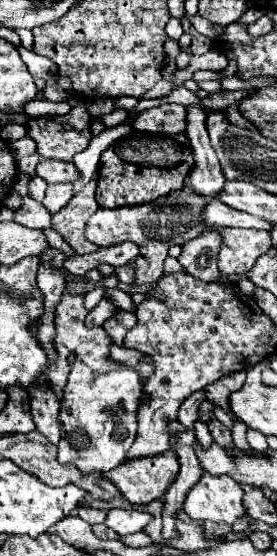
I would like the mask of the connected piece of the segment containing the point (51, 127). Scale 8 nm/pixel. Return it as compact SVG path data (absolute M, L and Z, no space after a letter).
M76 104L66 116L28 118L26 130L42 158L70 162L90 142L90 116L84 104Z

